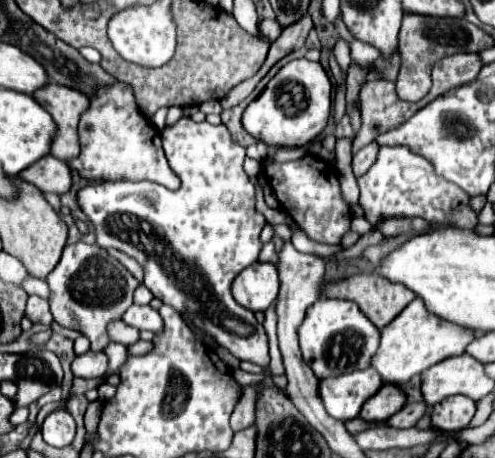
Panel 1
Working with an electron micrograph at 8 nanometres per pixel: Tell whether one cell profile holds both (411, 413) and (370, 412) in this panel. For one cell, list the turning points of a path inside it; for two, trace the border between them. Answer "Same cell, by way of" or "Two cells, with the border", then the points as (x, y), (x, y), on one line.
Two cells, with the border (387, 423), (388, 418), (390, 418), (390, 416), (393, 416), (394, 414), (397, 414), (407, 403)

